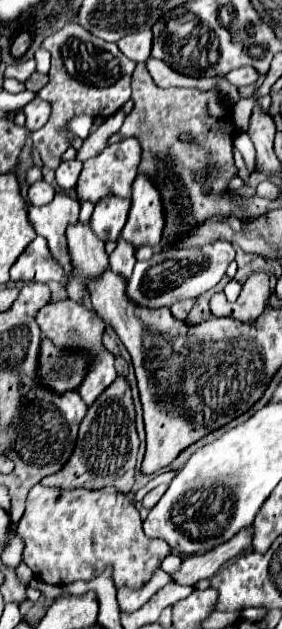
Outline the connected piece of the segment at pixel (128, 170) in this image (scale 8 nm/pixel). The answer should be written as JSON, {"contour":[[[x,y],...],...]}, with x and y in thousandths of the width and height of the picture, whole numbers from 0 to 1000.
{"contour":[[[447,219],[433,226],[376,232],[340,251],[298,258],[270,299],[262,299],[277,308],[277,318],[312,318],[312,321],[340,324],[369,312],[397,312],[397,308],[426,312],[426,315],[461,315],[461,296],[482,283],[489,258],[496,258],[496,238],[489,238],[489,226],[475,226],[475,219]]]}

